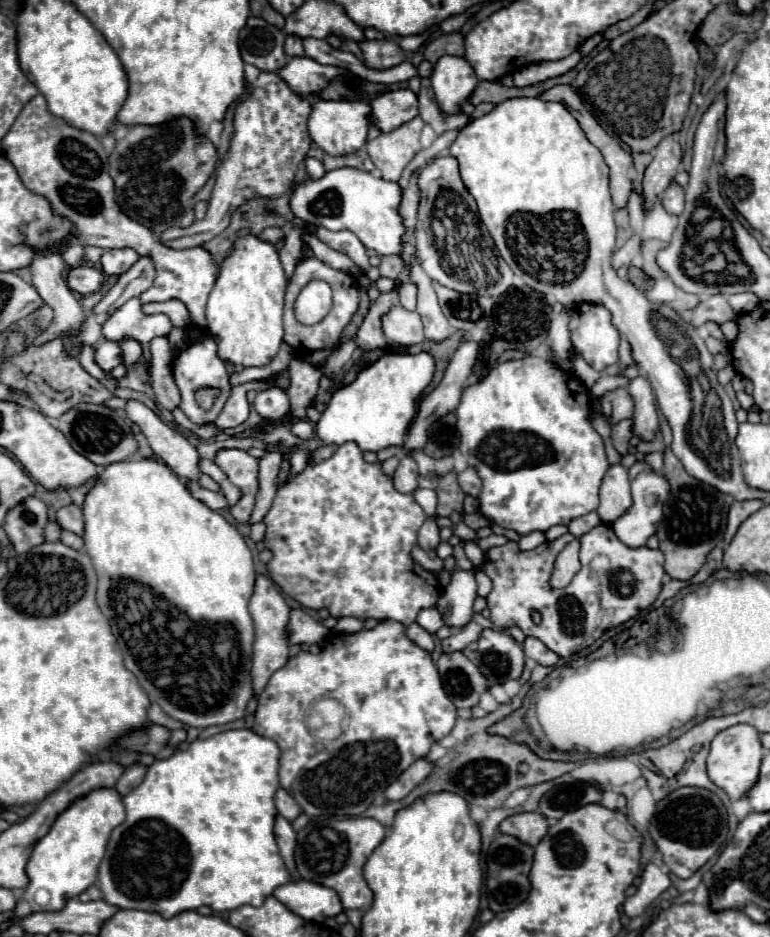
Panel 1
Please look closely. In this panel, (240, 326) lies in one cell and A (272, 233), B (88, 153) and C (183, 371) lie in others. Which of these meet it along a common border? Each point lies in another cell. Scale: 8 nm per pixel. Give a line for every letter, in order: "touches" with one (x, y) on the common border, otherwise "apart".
A: touches (264, 239)
B: touches (208, 295)
C: touches (217, 349)

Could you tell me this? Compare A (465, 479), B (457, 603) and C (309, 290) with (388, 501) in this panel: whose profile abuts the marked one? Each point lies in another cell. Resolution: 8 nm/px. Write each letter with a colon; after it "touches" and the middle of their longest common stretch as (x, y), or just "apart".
A: apart
B: touches (438, 597)
C: apart

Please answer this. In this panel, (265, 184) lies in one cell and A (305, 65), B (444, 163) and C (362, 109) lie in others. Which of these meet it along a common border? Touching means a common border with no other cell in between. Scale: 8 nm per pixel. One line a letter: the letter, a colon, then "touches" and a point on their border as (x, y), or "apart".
A: touches (290, 86)
B: apart
C: touches (307, 122)

